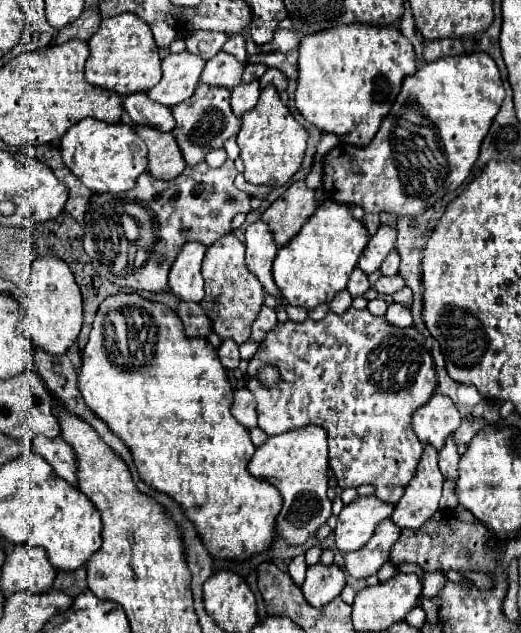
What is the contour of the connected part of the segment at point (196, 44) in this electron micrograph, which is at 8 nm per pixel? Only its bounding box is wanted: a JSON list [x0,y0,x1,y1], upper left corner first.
[185,33,229,61]

